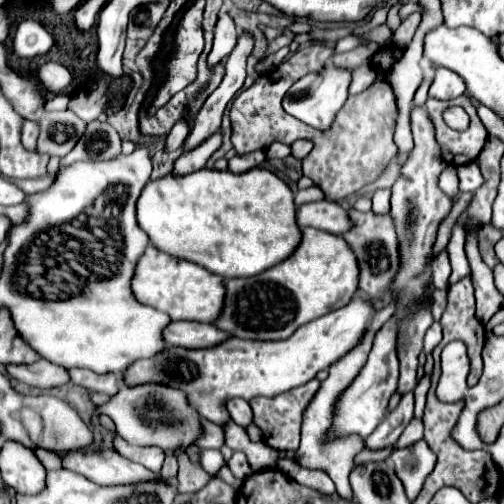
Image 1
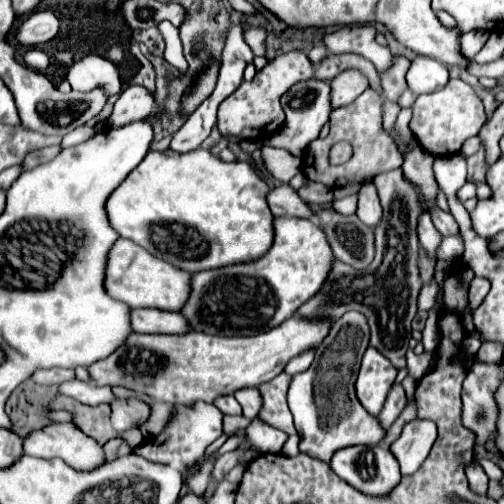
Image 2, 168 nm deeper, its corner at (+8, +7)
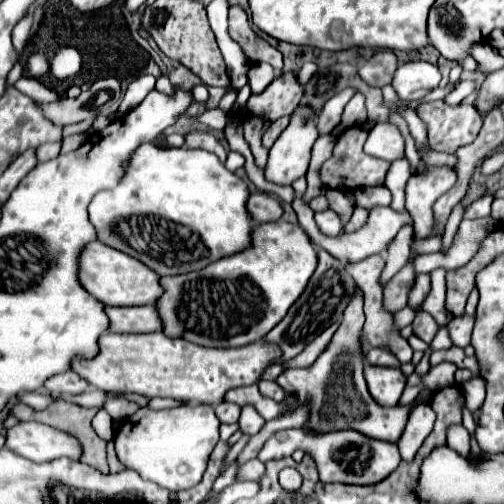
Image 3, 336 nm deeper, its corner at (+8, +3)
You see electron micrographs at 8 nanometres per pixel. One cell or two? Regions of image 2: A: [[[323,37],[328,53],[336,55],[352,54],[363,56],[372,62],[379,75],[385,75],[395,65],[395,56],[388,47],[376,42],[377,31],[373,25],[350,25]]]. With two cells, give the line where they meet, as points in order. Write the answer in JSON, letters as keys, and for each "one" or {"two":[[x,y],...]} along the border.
{"A":"one"}

